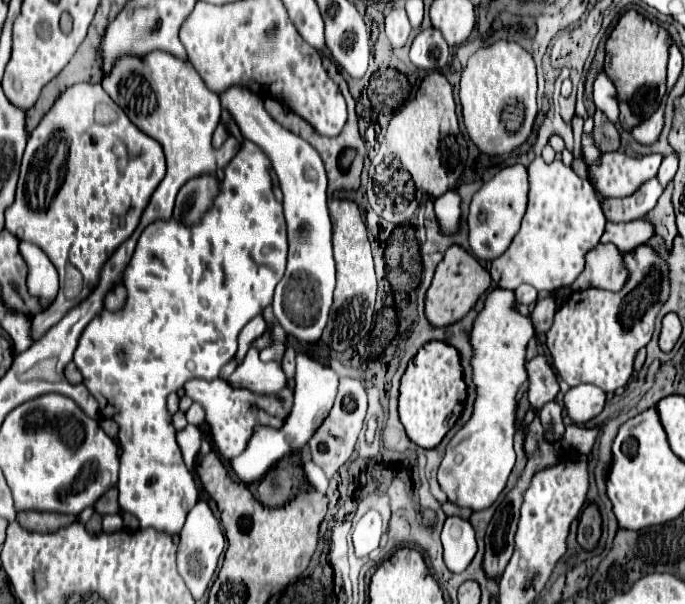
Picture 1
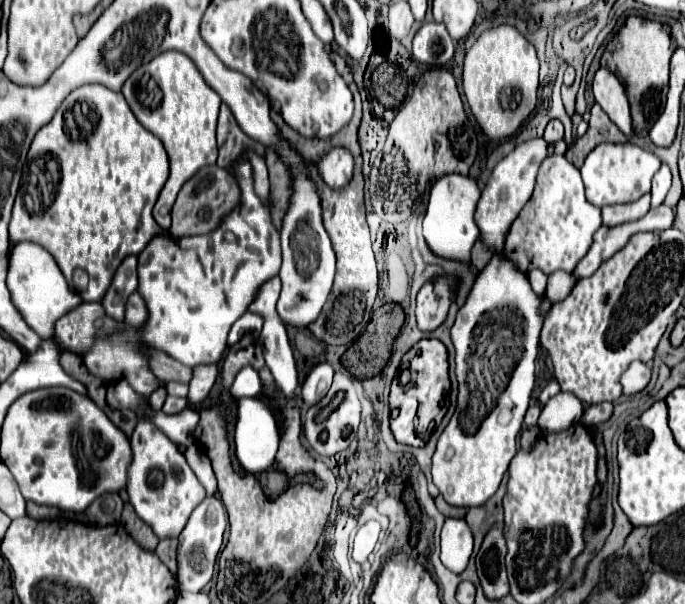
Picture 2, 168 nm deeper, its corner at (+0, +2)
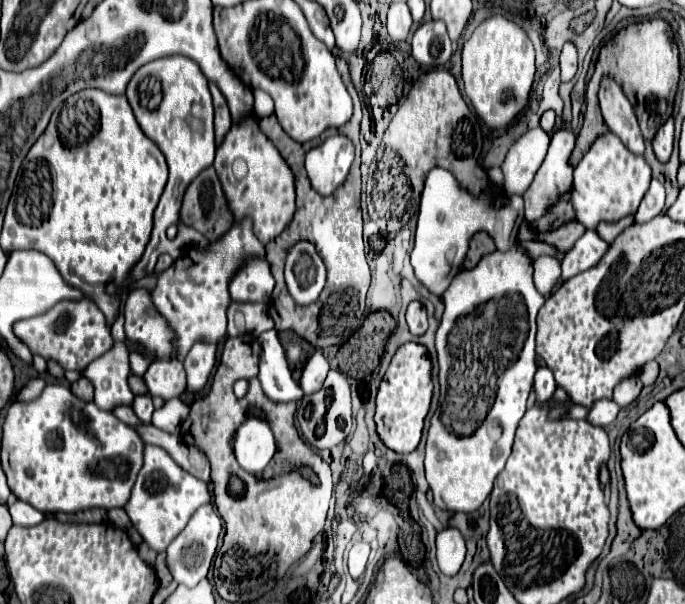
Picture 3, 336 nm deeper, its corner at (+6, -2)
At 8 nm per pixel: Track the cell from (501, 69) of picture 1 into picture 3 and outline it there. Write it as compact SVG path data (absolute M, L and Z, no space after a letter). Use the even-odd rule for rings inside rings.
M504 15L484 19L462 47L464 91L488 127L506 127L528 103L534 83L534 45L526 31Z

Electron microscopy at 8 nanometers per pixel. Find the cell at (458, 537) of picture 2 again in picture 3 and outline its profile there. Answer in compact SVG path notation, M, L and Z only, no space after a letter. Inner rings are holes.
M446 527L444 531L438 533L436 537L436 547L438 547L438 565L444 575L456 575L464 563L466 555L466 545L464 537L458 529Z

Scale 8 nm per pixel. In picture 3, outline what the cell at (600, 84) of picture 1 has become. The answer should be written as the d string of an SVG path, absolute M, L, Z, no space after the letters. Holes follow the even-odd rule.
M602 79L598 97L600 97L604 121L610 127L610 131L616 133L620 137L620 141L632 153L642 155L644 139L642 139L642 133L638 127L638 119L636 119L636 113L634 113L630 101L622 93L620 85L614 79Z

